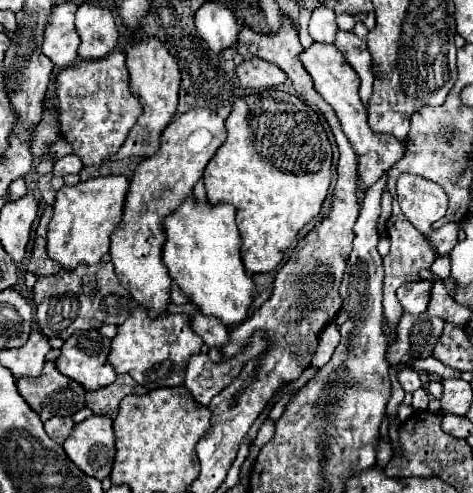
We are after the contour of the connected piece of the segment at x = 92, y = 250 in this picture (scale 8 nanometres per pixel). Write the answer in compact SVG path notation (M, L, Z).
M112 174L112 176L98 176L88 178L86 182L78 182L76 186L62 186L56 192L56 204L54 204L54 216L48 226L48 256L62 264L62 268L76 268L80 262L96 264L102 260L102 256L110 248L110 236L118 228L122 214L124 214L124 200L130 186L130 178L124 174Z

